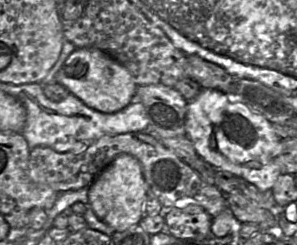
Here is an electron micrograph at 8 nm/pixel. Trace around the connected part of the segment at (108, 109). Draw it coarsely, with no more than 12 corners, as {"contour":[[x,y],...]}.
{"contour":[[76,48],[56,83],[88,107],[115,113],[135,100],[127,68]]}

